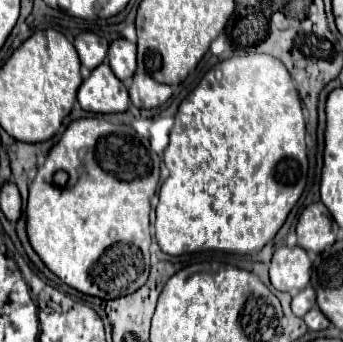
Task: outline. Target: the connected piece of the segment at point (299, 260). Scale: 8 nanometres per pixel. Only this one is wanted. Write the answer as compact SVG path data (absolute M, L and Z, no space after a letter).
M282 246L272 256L270 282L280 292L296 294L304 290L304 286L308 284L310 268L312 268L312 262L306 256L306 250L302 250L300 246L294 246L294 248Z

